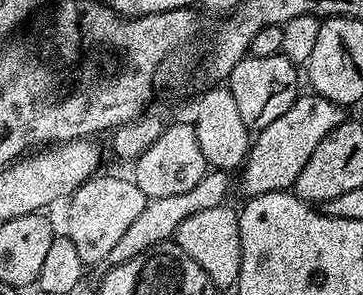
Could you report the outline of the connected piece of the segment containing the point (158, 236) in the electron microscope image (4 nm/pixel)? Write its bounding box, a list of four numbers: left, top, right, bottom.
[108,171,229,265]

